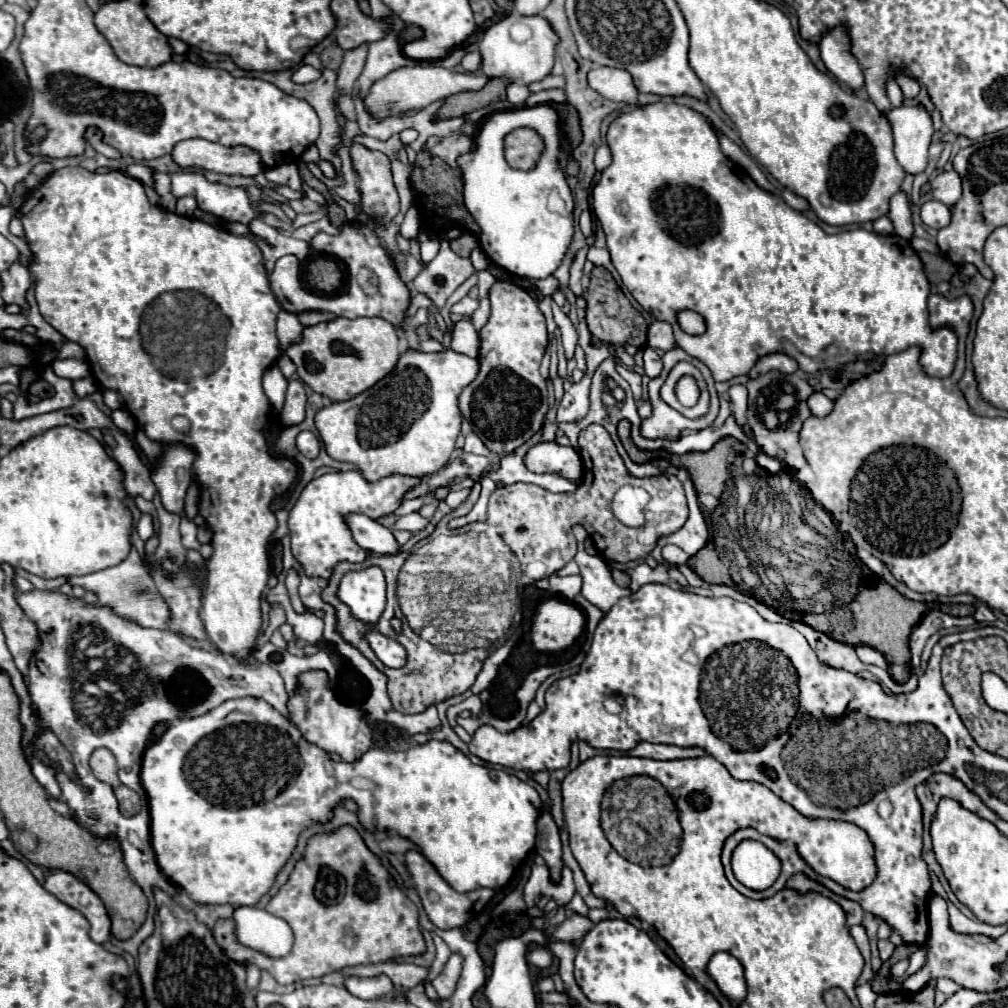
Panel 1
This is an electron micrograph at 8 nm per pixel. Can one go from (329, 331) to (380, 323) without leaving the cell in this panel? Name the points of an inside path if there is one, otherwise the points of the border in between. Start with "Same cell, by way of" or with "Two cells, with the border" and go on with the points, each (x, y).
Same cell, by way of (365, 332)

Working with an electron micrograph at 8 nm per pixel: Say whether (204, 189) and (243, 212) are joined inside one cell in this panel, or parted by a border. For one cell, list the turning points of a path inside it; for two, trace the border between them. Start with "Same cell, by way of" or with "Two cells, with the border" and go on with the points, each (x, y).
Same cell, by way of (229, 201), (243, 203)

